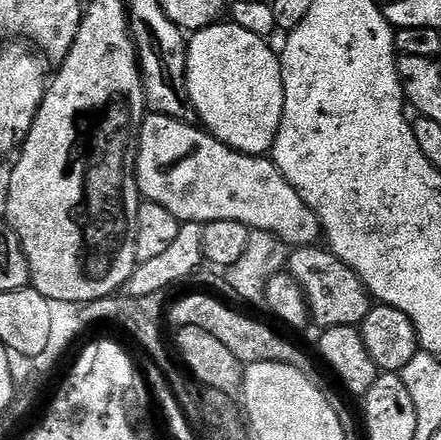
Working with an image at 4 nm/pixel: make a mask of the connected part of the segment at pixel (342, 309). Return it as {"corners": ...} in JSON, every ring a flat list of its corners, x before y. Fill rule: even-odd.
{"corners":[[314,245,294,248,288,254,285,271,286,274,291,275,297,281,297,285,303,290,303,296,307,299,310,322,312,324,316,323,319,329,355,327,363,322,364,317,372,309,373,300,367,294,365,285,359,280,357,273,353,269,349,269,349,265,345,265,345,261,338,259,326,246]]}

